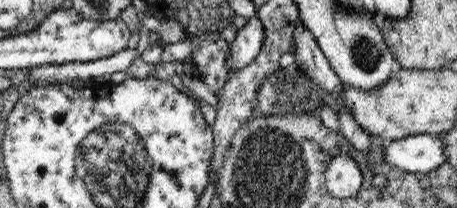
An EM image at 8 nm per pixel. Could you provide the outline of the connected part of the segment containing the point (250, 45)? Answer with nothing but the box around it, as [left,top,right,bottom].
[227,16,265,71]

